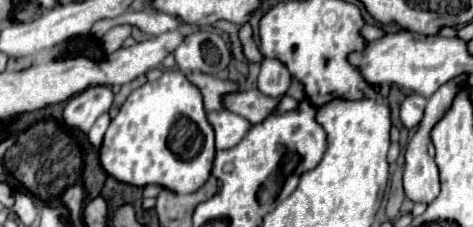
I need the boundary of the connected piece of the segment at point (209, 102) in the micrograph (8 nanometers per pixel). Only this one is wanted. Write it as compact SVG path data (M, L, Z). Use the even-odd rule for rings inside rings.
M185 72L187 80L197 86L203 94L203 106L207 112L211 110L221 110L221 102L219 102L219 94L223 94L223 90L239 90L239 86L235 82L229 80L221 80L217 76L211 74L203 74L203 72Z

